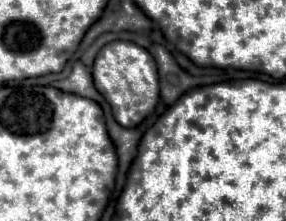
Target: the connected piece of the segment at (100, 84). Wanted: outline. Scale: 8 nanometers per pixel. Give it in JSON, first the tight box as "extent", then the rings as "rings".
{"extent":[93,40,159,126],"rings":[[[115,40],[105,44],[95,58],[93,80],[97,90],[111,104],[113,116],[121,126],[139,126],[159,102],[159,74],[155,58],[135,42]]]}

